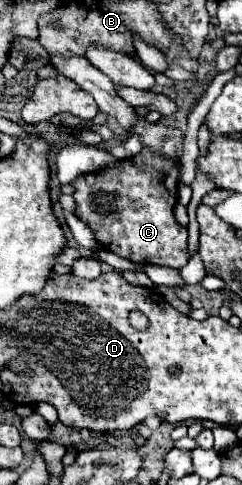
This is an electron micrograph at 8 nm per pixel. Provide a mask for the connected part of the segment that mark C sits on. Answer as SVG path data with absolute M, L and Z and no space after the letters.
M142 147L138 155L80 175L72 185L76 217L94 231L100 247L134 263L152 263L172 269L180 269L188 263L188 233L174 217L180 185L180 165L174 159Z

